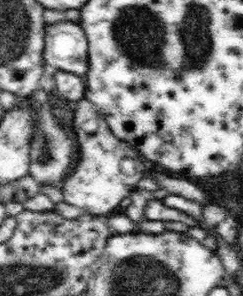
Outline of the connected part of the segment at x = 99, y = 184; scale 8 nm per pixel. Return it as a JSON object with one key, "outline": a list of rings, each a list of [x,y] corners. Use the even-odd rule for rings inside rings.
{"outline":[[[86,98],[78,101],[78,106],[74,110],[74,126],[67,124],[70,130],[76,132],[76,150],[80,155],[80,159],[76,162],[74,170],[66,176],[66,182],[60,184],[63,192],[63,200],[85,210],[85,212],[95,213],[98,215],[108,214],[115,209],[119,209],[120,201],[126,198],[134,188],[140,176],[132,174],[127,176],[122,174],[120,168],[121,161],[126,158],[141,160],[145,162],[142,152],[128,142],[118,139],[114,135],[114,131],[110,129],[109,123],[104,119],[104,115],[100,113],[90,100]],[[87,119],[98,119],[98,130],[94,134],[86,134],[82,130],[81,125]]]}

